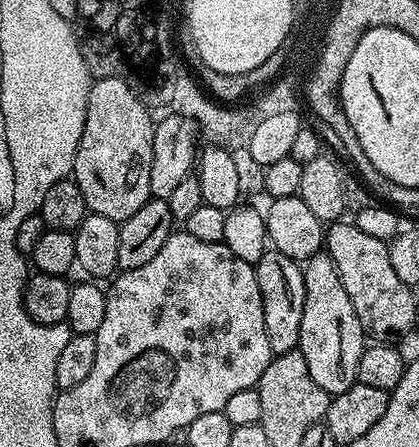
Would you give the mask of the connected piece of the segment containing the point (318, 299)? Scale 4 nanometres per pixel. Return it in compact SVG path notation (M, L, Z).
M319 252L310 257L302 266L304 276L304 316L300 320L300 340L298 350L308 360L308 372L312 372L312 380L324 388L331 396L352 388L358 381L360 356L364 349L364 331L356 316L356 308L352 308L352 300L348 300L348 292L344 292L344 284L336 272L336 264L330 255Z

